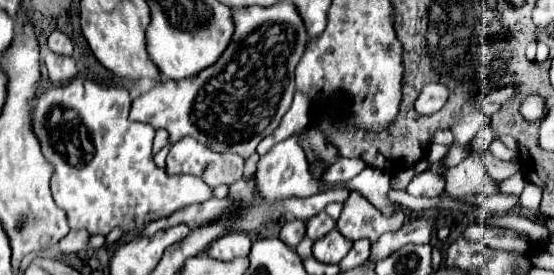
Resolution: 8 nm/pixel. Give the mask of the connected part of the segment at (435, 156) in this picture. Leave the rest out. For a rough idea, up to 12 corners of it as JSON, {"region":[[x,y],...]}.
{"region":[[436,145],[428,149],[428,159],[434,171],[444,173],[440,159],[446,155],[446,145]]}

